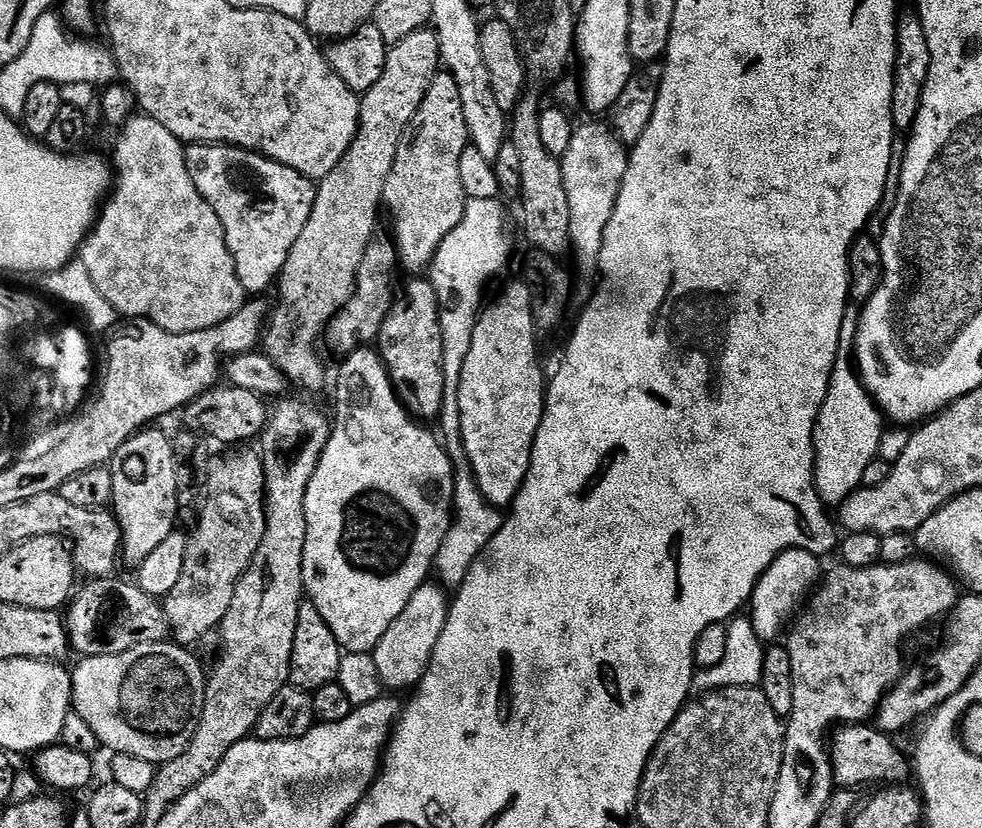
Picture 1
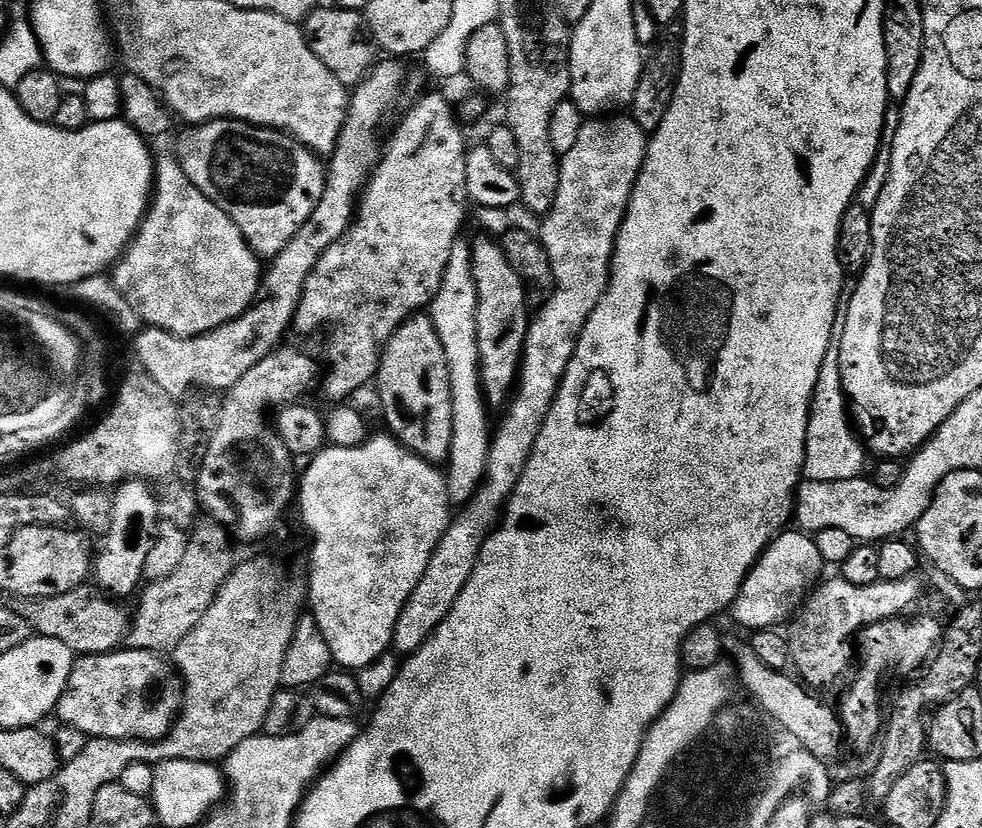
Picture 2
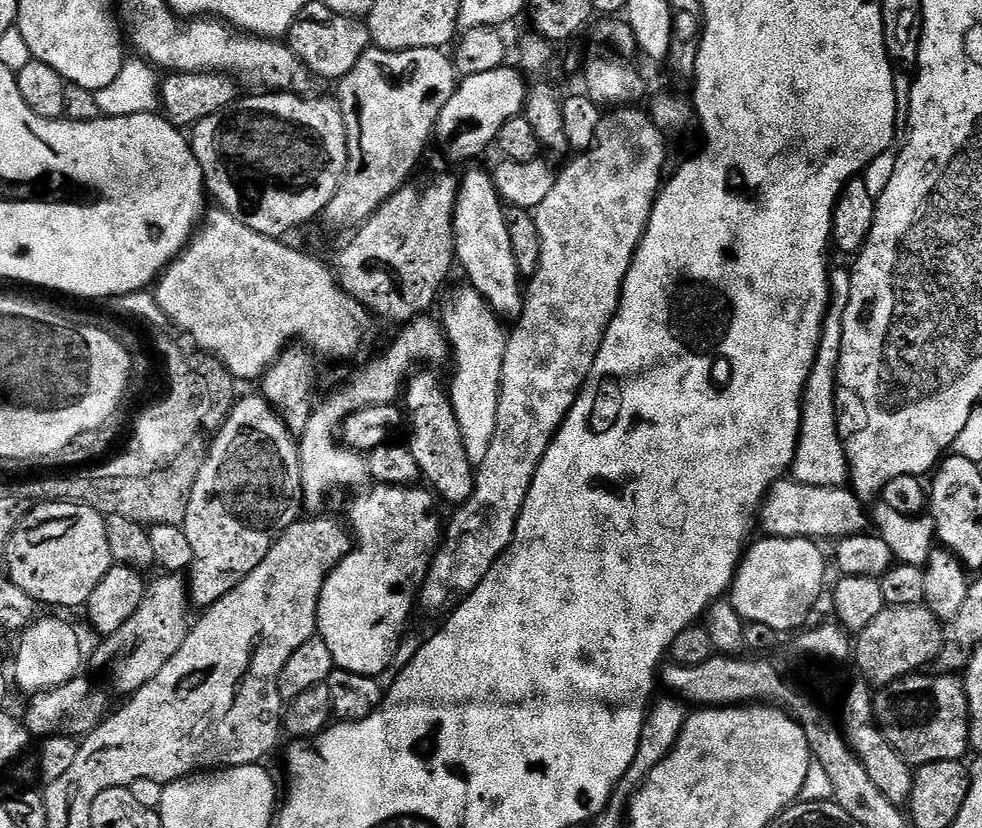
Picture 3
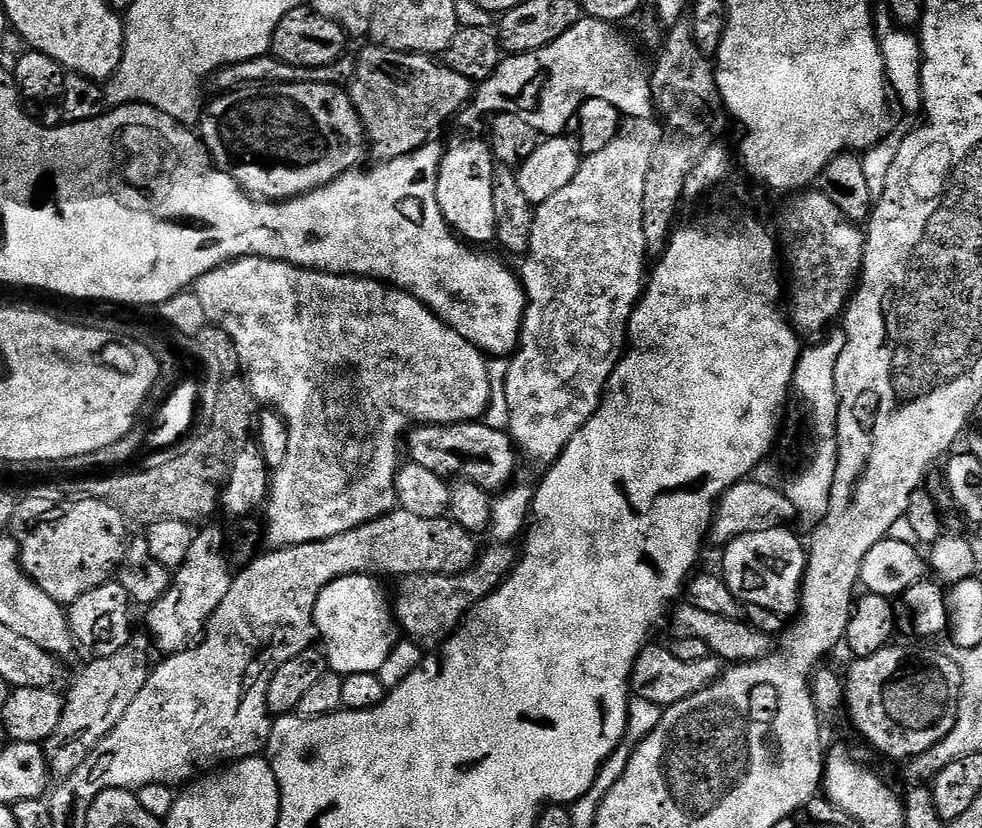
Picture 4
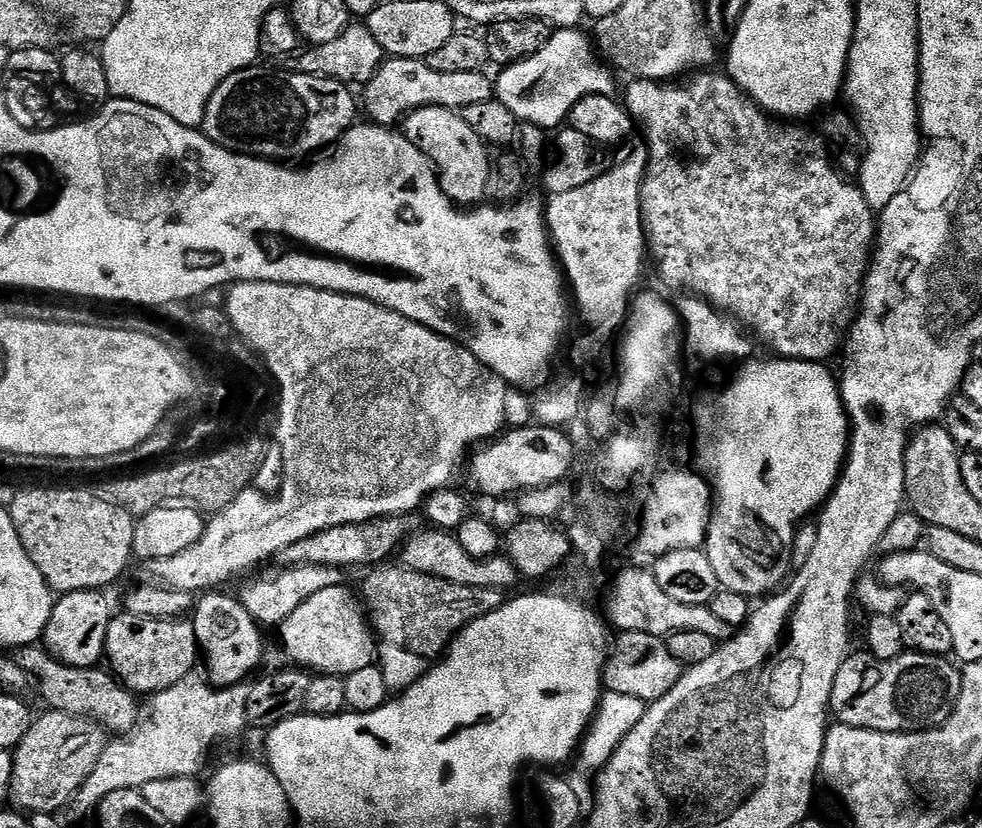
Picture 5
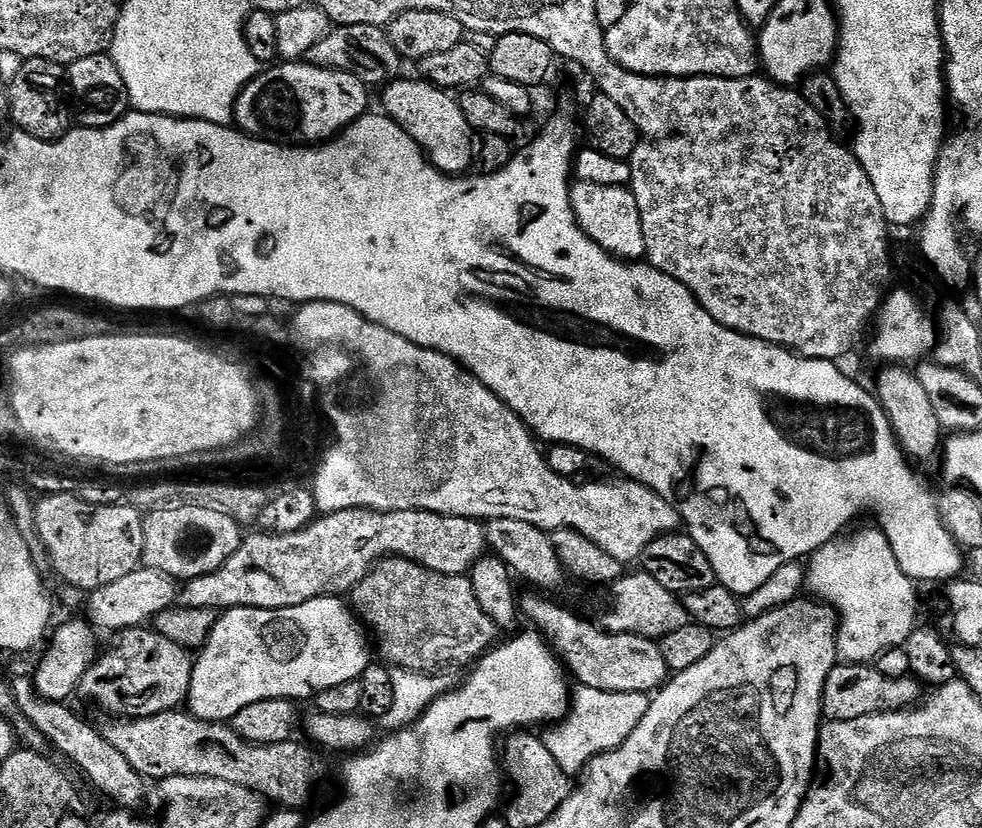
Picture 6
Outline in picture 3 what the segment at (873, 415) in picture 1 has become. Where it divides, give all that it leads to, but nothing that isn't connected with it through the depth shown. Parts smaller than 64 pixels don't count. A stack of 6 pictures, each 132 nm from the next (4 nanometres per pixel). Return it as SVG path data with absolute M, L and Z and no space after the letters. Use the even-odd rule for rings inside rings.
M847 267L831 269L828 277L830 299L828 312L824 315L824 333L820 336L820 348L812 373L804 387L804 399L800 405L800 441L796 444L796 456L790 469L791 479L806 486L843 488L849 483L848 454L845 441L840 440L840 428L836 425L836 388L842 350L842 326L844 311L850 306L851 271Z

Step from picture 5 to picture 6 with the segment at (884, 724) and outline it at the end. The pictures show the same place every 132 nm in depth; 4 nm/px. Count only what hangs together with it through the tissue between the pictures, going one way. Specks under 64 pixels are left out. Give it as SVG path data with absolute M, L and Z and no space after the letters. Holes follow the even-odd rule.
M837 663L830 670L824 687L822 712L828 720L853 720L866 718L870 714L902 712L906 708L919 705L922 700L922 685L911 675L902 678L886 678L872 664Z

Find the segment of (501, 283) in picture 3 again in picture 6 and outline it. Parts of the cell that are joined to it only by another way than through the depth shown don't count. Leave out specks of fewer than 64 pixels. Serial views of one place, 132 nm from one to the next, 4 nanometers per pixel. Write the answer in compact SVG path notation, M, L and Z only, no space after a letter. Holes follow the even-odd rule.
M397 78L383 85L383 111L395 124L402 126L402 130L406 130L406 134L410 134L410 138L414 138L414 142L418 145L420 151L427 155L431 164L439 172L447 172L450 176L467 173L474 164L474 129L470 126L470 122L466 122L466 114L462 114L459 99L451 91L435 88L433 84L429 84L423 78L404 79Z

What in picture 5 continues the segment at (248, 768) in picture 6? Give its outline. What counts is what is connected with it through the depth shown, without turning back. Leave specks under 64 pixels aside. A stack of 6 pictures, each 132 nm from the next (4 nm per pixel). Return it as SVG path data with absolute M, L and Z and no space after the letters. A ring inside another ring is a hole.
M43 646L15 649L14 659L38 685L38 692L40 688L40 696L48 703L49 709L91 720L112 734L131 734L141 723L142 712L140 716L140 708L136 705L137 697L129 692L111 671L104 669L103 672L103 667L100 666L74 668L51 656Z

